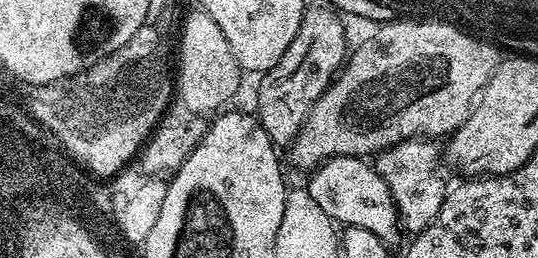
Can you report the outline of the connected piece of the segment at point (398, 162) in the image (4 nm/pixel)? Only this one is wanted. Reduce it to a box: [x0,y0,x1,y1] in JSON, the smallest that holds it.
[376,138,448,234]

